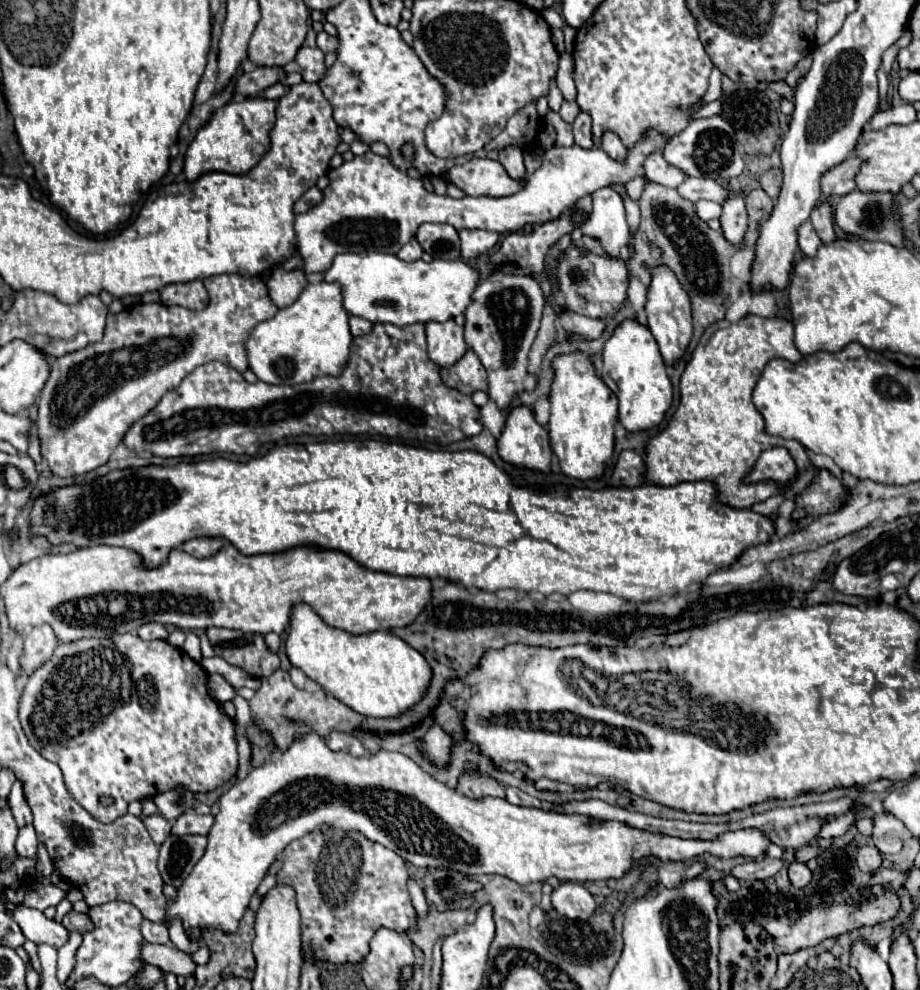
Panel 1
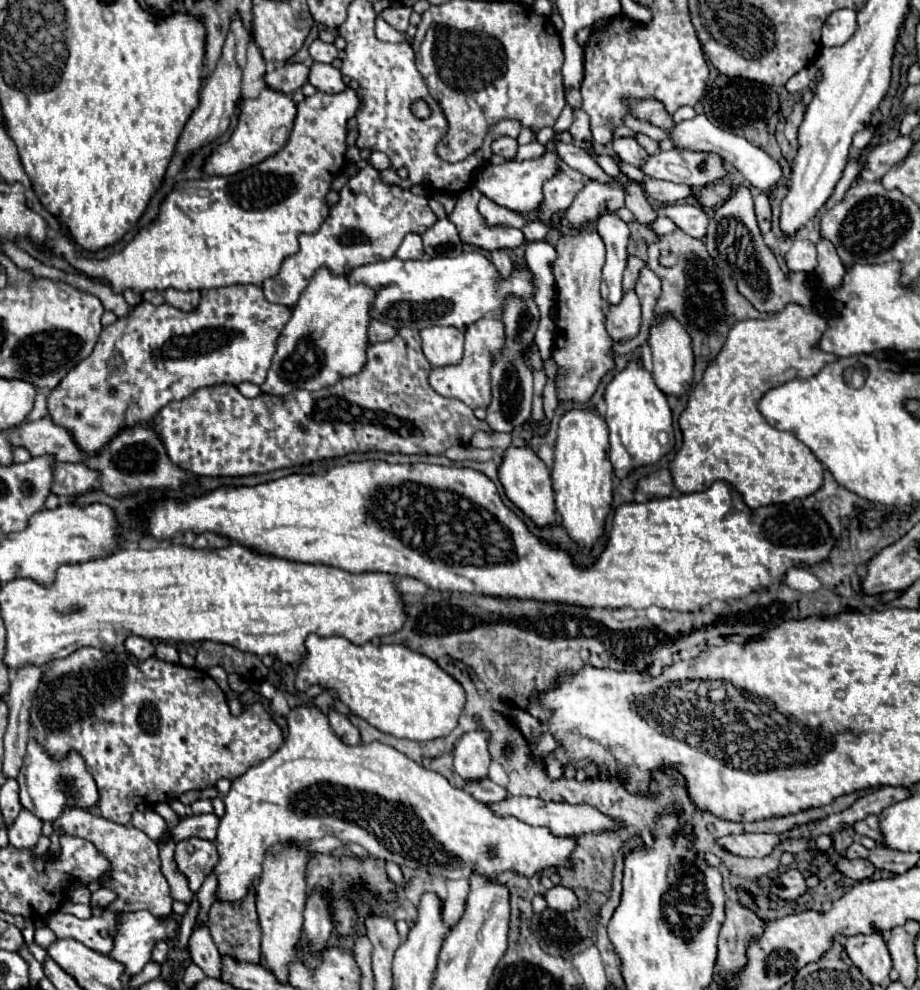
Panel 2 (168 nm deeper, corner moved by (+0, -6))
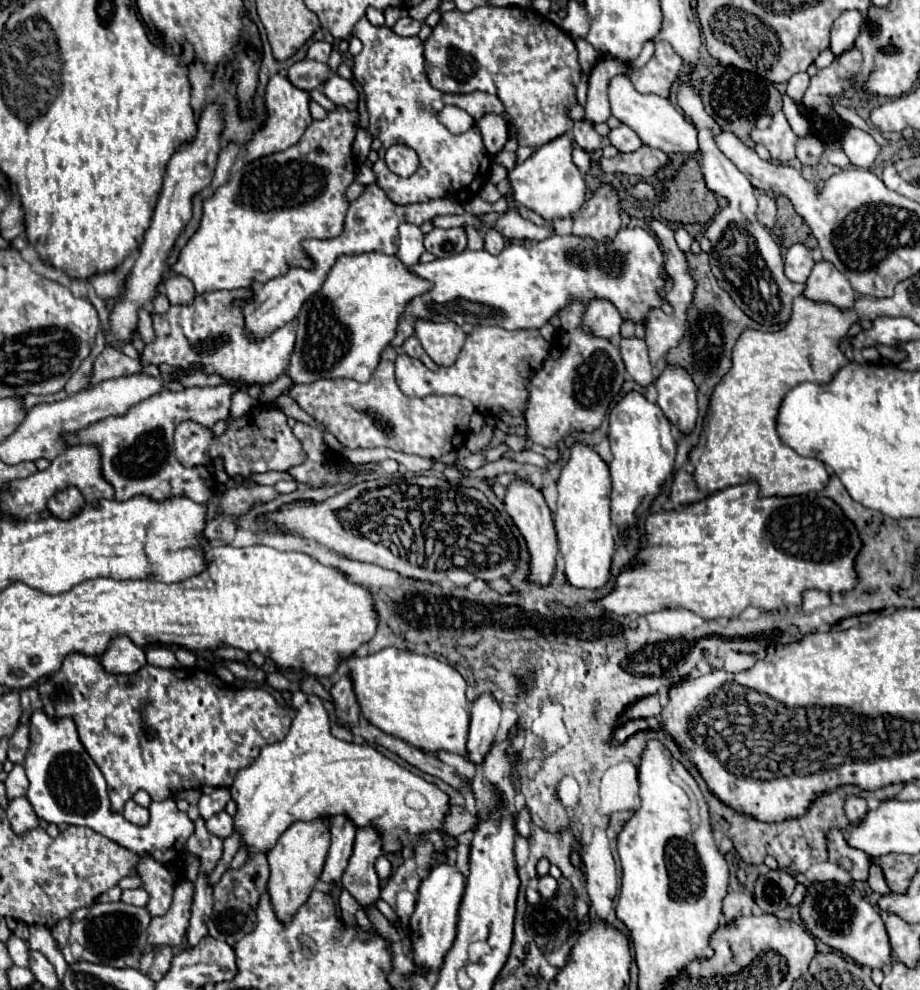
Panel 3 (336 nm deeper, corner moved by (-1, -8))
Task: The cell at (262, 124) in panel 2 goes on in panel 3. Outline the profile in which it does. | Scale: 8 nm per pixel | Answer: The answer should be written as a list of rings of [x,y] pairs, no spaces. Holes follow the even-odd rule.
[[[275,74],[267,88],[265,88],[265,108],[267,108],[267,120],[265,124],[255,130],[253,138],[245,146],[245,162],[253,162],[261,156],[269,156],[281,150],[287,150],[289,146],[297,144],[299,138],[303,136],[305,128],[311,124],[311,114],[309,114],[309,94],[295,88],[285,76]]]

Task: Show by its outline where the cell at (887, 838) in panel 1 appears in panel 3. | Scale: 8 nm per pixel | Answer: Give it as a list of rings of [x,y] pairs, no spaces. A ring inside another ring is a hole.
[[[849,796],[845,800],[845,812],[847,812],[847,818],[851,824],[859,824],[865,818],[865,814],[869,812],[869,808],[867,808],[867,802],[863,798]]]

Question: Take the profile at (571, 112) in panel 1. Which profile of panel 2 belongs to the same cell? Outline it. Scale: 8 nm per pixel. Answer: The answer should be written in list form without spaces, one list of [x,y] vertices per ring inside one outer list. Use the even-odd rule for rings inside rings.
[[[574,110],[574,124],[570,128],[570,134],[578,142],[590,142],[592,132],[590,132],[590,118],[584,110]]]

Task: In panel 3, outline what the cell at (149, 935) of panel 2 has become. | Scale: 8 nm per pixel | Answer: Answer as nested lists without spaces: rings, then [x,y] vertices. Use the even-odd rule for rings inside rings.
[[[179,880],[175,884],[173,904],[167,914],[151,918],[147,926],[147,940],[149,946],[179,946],[191,914],[191,896],[193,884],[189,880]]]

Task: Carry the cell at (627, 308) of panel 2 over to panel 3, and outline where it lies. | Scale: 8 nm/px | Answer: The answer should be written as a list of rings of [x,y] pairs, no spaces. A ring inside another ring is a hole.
[[[619,336],[619,350],[621,350],[621,358],[625,362],[629,376],[637,384],[649,386],[653,382],[653,374],[651,374],[651,364],[649,364],[645,340],[637,338],[637,336],[629,336],[629,338]]]

